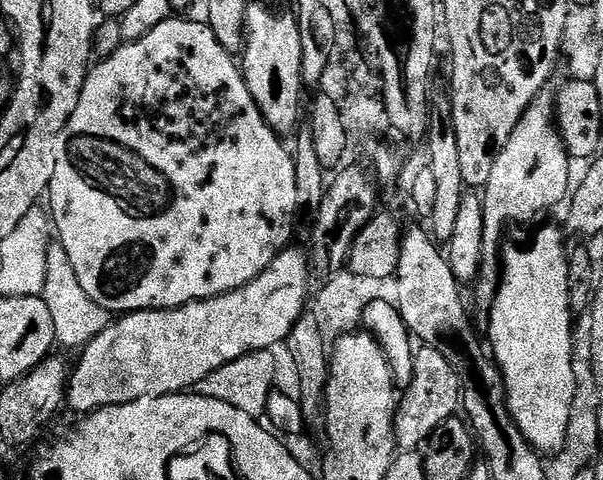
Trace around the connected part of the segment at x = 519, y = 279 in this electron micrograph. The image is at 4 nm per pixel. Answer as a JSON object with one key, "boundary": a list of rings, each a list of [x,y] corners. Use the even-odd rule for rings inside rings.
{"boundary":[[[545,226],[526,246],[504,247],[501,280],[497,296],[491,302],[493,312],[489,316],[489,334],[493,337],[491,350],[505,377],[505,398],[509,402],[509,410],[530,446],[545,456],[552,450],[560,452],[564,449],[575,398],[575,373],[572,368],[575,313],[570,305],[570,251],[565,250],[566,231],[562,230],[557,226]]]}

